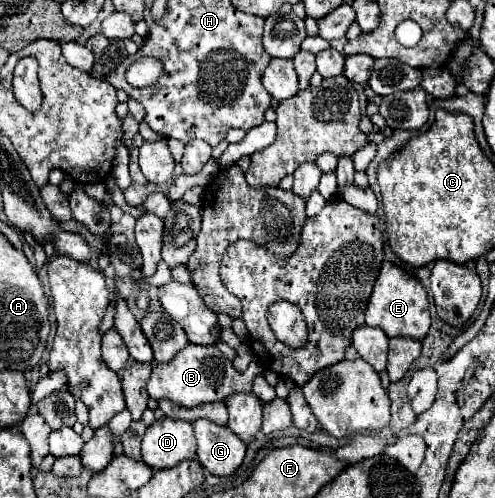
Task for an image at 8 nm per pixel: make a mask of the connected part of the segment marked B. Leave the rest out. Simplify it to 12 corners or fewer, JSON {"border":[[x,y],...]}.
{"border":[[189,344],[157,364],[147,392],[179,406],[251,392],[263,366],[237,372],[217,346]]}

